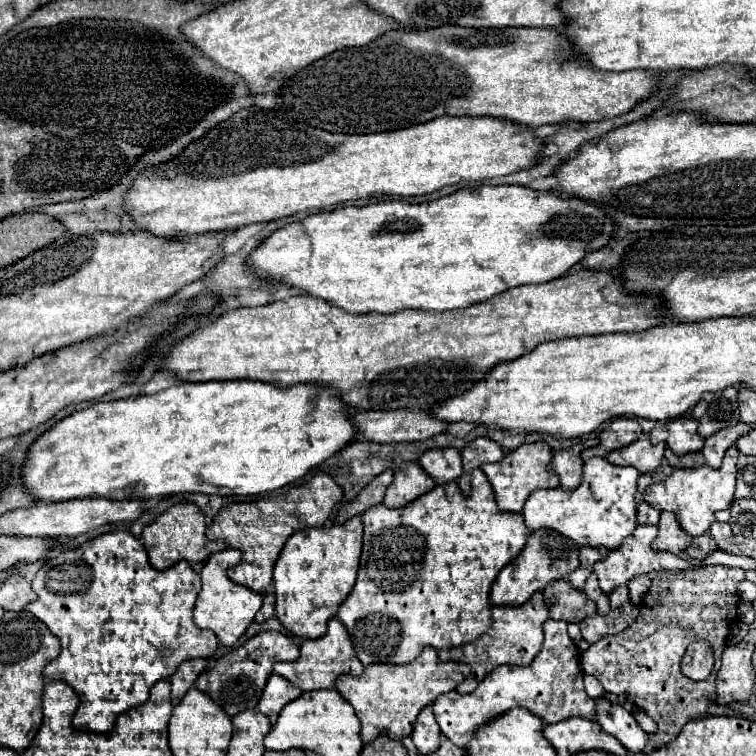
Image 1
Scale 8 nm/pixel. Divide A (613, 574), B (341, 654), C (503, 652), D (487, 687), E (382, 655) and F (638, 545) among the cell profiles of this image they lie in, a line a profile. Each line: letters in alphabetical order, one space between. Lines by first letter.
A F
B
C
D
E

